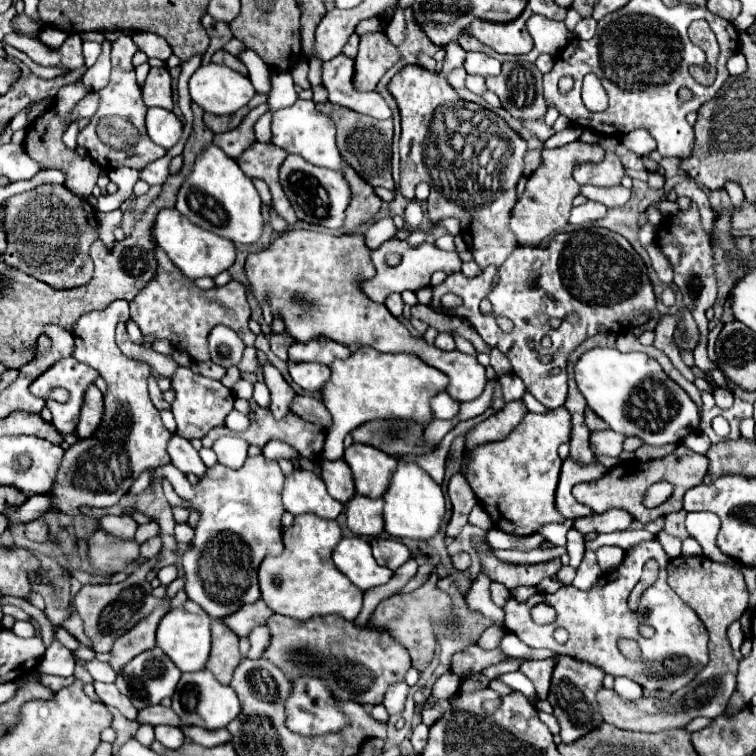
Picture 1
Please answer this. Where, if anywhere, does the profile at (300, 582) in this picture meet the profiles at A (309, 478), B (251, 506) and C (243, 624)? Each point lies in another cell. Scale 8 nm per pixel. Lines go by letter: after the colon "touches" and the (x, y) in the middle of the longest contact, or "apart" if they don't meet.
A: touches (315, 515)
B: touches (263, 560)
C: touches (268, 605)

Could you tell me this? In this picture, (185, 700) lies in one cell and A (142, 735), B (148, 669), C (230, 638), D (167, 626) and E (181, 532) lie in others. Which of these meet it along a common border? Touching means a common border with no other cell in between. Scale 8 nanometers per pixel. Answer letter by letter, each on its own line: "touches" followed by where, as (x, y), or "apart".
A: apart
B: touches (177, 684)
C: touches (215, 677)
D: touches (193, 671)
E: apart

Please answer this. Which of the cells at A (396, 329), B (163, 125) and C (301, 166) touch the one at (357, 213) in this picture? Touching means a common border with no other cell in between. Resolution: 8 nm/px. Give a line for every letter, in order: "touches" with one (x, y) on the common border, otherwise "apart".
A: touches (349, 233)
B: apart
C: touches (350, 196)

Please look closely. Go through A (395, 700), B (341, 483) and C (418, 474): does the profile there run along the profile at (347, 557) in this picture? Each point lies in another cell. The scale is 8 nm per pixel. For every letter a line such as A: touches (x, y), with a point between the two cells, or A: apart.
A: apart
B: apart
C: apart

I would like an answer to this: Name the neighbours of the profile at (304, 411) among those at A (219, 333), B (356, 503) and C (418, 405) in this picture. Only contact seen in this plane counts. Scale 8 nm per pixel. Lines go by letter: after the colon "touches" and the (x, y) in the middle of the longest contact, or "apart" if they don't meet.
A: apart
B: apart
C: touches (327, 410)

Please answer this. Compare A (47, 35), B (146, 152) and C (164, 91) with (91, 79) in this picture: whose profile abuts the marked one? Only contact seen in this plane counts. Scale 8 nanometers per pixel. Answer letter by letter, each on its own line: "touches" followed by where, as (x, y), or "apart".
A: apart
B: touches (110, 68)
C: apart

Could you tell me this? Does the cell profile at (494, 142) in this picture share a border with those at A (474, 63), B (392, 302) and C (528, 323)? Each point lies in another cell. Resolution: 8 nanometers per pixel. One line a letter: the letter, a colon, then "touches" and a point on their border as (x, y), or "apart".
A: touches (464, 58)
B: apart
C: touches (503, 262)

